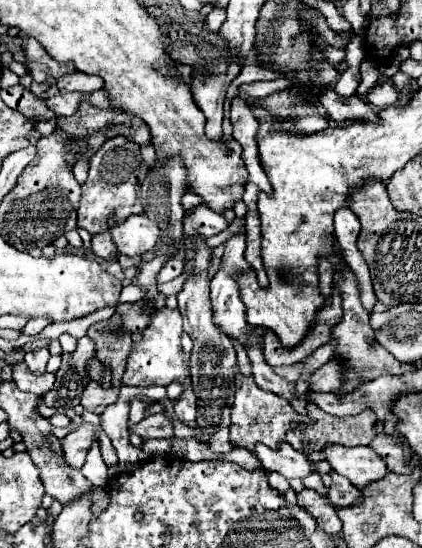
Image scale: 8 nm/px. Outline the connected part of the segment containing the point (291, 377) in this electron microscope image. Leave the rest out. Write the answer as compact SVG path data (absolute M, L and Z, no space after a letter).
M294 363L290 367L276 367L274 369L280 377L284 377L286 381L298 381L300 373L302 373L302 363Z

